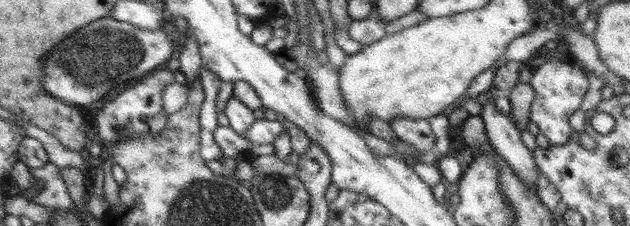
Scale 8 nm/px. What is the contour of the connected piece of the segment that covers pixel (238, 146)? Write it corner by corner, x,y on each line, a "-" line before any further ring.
217,126
214,132
214,141
219,145
222,153
231,158
241,152
252,151
257,156
261,156
273,155
276,151
274,145
255,145
255,143
243,139
235,130
228,126

